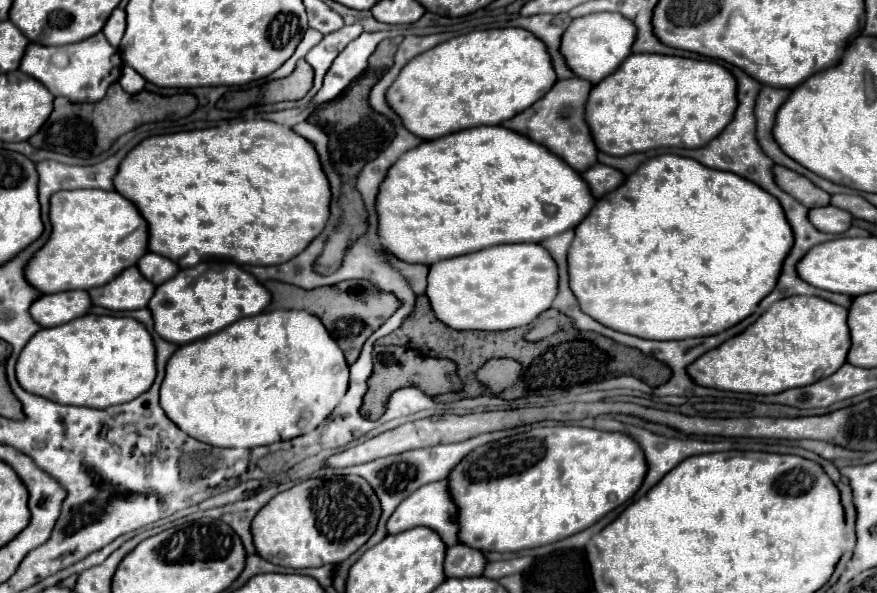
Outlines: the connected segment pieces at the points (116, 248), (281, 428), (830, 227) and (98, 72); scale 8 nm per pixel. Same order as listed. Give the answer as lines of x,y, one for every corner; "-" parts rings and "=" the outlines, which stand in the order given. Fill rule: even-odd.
64,190
52,194
50,200
50,222
52,234
46,244
28,260
28,284
40,288
42,294
54,294
64,290
90,290
108,284
124,268
136,266
136,262
148,252
148,224
140,216
138,208
120,196
118,192
106,190
=
272,310
272,312
256,314
252,318
242,318
234,324
230,324
228,328
224,328
212,336
206,336
204,340
196,340
192,344
180,346
166,364
166,376
160,386
160,406
164,408
166,416
180,430
184,430
188,436
192,436
200,442
220,446
220,448
254,448
254,446
266,446
266,444
272,444
278,440
290,440
300,434
312,432
324,418
328,418
328,414
334,410
334,406
340,402
340,398
344,396
346,390
348,390
348,364
344,360
342,350
330,338
330,334
322,326
322,322
316,316
308,314
306,310
=
836,206
812,208
808,218
810,218
814,228
818,228
820,232
830,232
830,234
842,234
852,224
852,216
=
102,32
76,42
68,46
42,46
42,44
28,44
26,54
22,58
20,70
36,80
40,80
54,96
64,96
70,102
98,102
104,98
110,84
114,84
120,78
122,72
122,56
118,48
112,48
108,40
102,36
-
56,52
62,52
68,58
66,66
58,66
52,62
52,56

